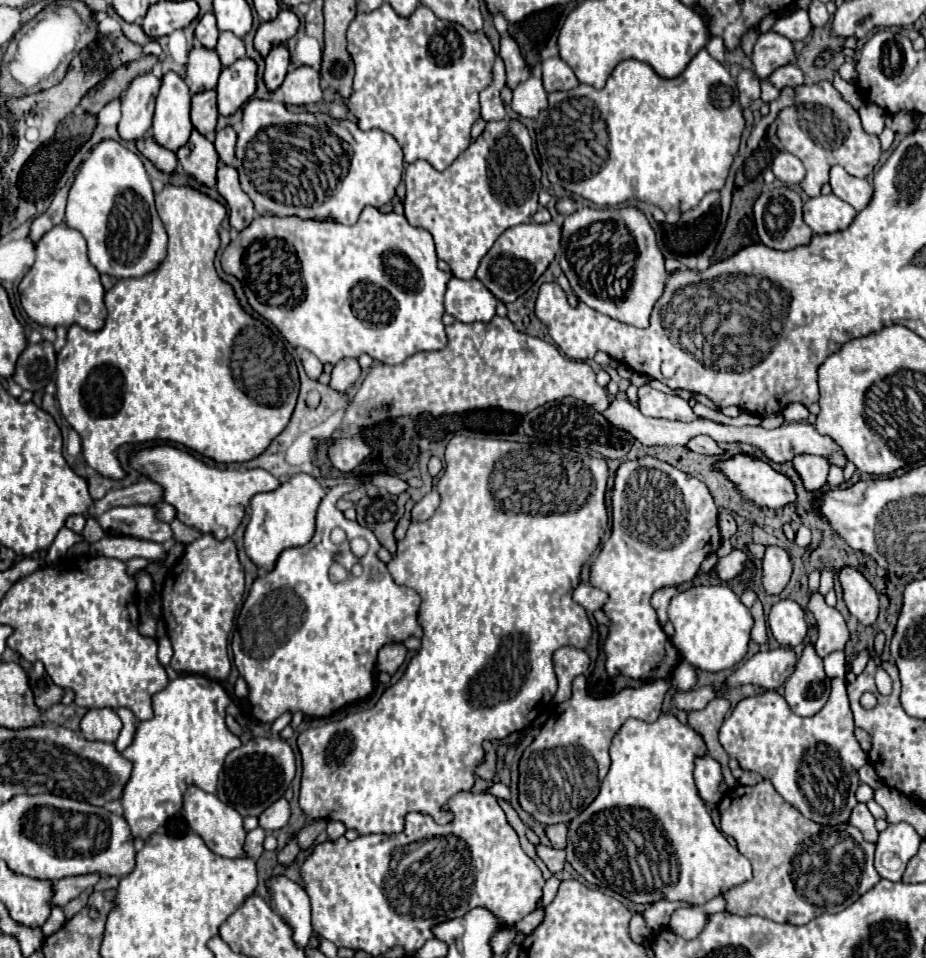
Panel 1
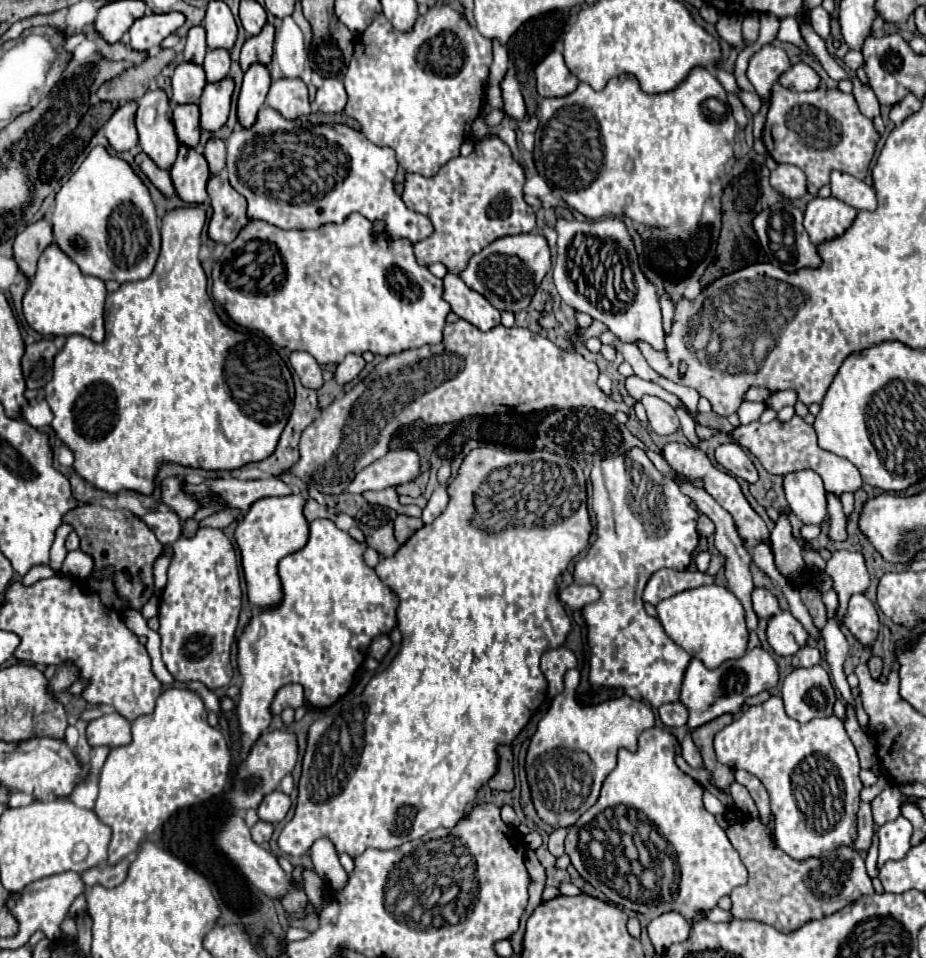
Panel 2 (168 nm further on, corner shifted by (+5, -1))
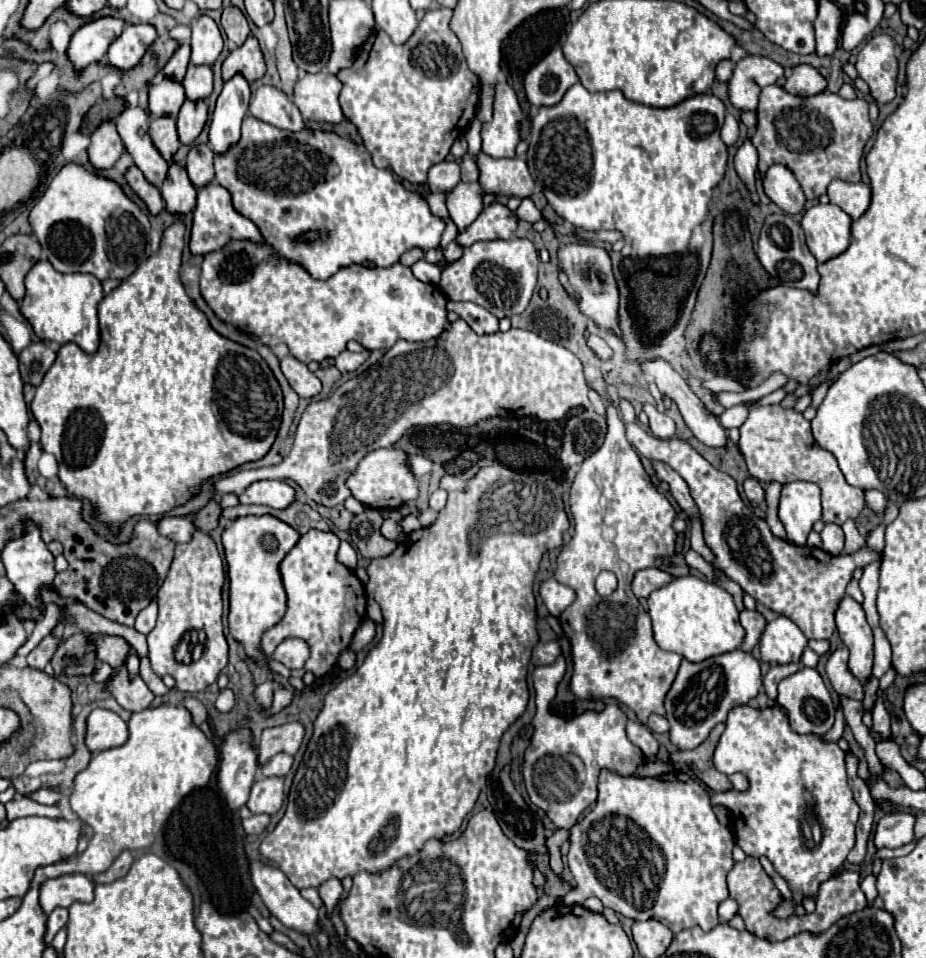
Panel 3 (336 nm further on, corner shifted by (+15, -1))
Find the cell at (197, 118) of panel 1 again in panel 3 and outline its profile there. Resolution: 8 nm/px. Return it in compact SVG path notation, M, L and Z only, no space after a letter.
M173 117L151 119L149 137L151 137L155 149L161 153L161 157L165 161L171 161L173 155L175 155L175 151L181 145L179 137L177 137L177 127L175 127L175 119Z

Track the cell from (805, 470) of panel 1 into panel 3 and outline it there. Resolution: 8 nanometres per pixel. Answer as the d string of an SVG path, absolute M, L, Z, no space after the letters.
M807 481L785 483L779 503L779 519L785 525L787 541L805 545L807 535L817 519L821 519L821 491Z

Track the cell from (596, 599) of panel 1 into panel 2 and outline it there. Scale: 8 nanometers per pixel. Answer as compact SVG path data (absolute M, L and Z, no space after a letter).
M569 585L559 593L559 599L563 601L563 605L567 605L569 609L583 609L585 605L593 603L599 599L599 589L595 589L593 585Z

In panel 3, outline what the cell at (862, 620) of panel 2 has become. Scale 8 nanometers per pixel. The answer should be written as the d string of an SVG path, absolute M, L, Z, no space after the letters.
M845 597L839 603L835 621L839 633L843 635L843 643L851 653L847 663L849 671L861 683L867 683L873 669L873 631L865 619L863 607L851 597Z

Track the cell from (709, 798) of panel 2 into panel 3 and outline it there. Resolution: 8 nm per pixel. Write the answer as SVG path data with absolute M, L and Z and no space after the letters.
M741 705L729 711L725 731L713 755L713 765L721 773L743 773L749 779L747 791L716 793L711 796L711 803L713 806L719 803L729 807L732 813L730 825L735 825L735 841L745 851L745 855L767 857L775 871L787 881L793 893L793 901L783 899L773 915L781 919L791 917L795 913L795 905L799 905L805 897L815 899L819 885L835 875L835 871L843 865L849 849L853 849L855 845L859 805L855 803L853 793L847 785L845 753L839 749L837 743L823 743L817 735L795 733L777 705L765 709Z

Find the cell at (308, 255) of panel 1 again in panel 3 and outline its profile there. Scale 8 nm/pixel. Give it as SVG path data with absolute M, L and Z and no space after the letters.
M231 241L221 251L209 253L201 263L199 289L211 311L225 323L237 329L253 333L259 341L273 347L285 343L295 359L301 363L323 361L325 357L337 357L347 341L355 339L365 349L389 349L395 341L429 341L437 339L447 327L447 297L439 287L421 283L413 277L411 269L395 263L393 267L363 267L351 265L339 269L327 281L313 279L301 265L283 259L271 245L251 243L251 241Z

